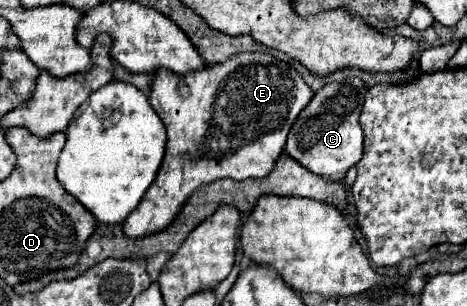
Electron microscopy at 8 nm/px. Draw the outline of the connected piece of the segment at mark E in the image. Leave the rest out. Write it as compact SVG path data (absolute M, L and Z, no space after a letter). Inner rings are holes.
M240 53L224 63L206 65L204 69L192 71L188 75L174 75L166 69L160 69L154 77L148 99L168 131L166 155L154 183L144 193L140 205L126 217L124 235L136 239L166 229L176 219L176 213L180 213L180 205L184 205L184 201L188 201L188 197L206 183L226 177L234 181L244 181L250 177L266 177L274 169L280 153L284 151L292 123L296 121L304 105L308 105L312 95L314 93L304 83L302 75L270 53ZM178 81L184 81L190 87L188 97L180 97L176 93Z

